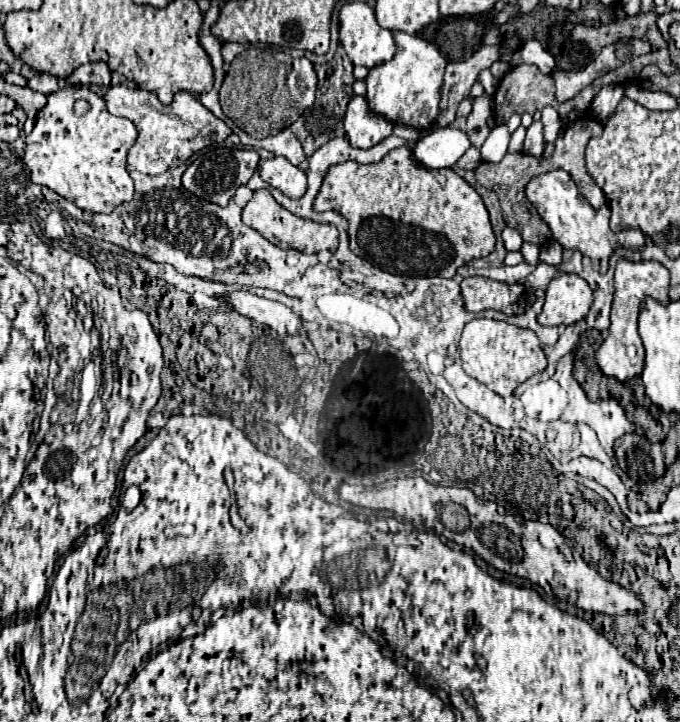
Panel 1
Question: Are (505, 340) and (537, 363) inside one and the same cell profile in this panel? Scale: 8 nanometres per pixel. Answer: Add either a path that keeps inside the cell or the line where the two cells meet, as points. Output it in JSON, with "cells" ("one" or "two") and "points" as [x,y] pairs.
{"cells":"one","points":[[520,350]]}

